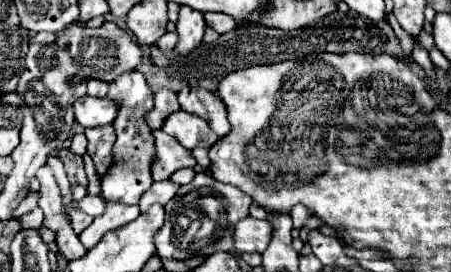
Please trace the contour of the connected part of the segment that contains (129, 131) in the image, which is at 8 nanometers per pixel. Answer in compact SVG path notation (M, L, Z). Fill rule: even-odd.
M128 72L116 78L116 82L110 84L108 98L116 98L122 108L120 114L116 116L114 128L116 128L116 144L112 154L116 156L116 164L112 166L110 174L102 180L102 198L106 202L122 202L122 204L138 204L140 196L146 192L146 188L152 186L152 174L150 174L150 164L154 158L152 150L152 134L148 124L144 122L144 114L152 110L152 90L146 84L144 76L140 72Z

